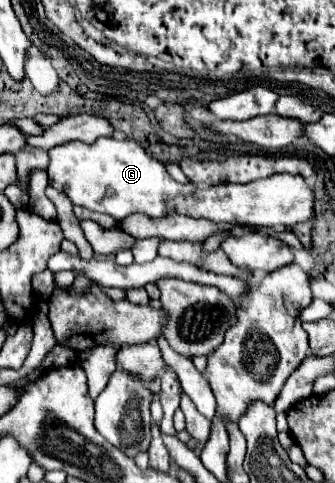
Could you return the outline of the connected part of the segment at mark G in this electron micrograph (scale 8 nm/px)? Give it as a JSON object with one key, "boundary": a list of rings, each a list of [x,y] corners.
{"boundary":[[[98,138],[92,144],[84,142],[68,142],[60,144],[56,148],[48,150],[50,164],[48,164],[48,178],[50,186],[58,192],[64,192],[74,204],[84,206],[94,212],[110,214],[116,220],[126,218],[134,212],[144,212],[152,218],[164,216],[168,210],[176,210],[178,214],[186,214],[192,218],[206,218],[212,222],[240,222],[248,226],[294,226],[298,222],[314,220],[314,190],[306,184],[306,180],[300,174],[276,174],[270,178],[262,178],[248,184],[224,184],[224,186],[210,186],[200,188],[194,184],[178,184],[158,162],[156,158],[150,158],[140,144],[134,140],[116,140],[116,138]]]}

